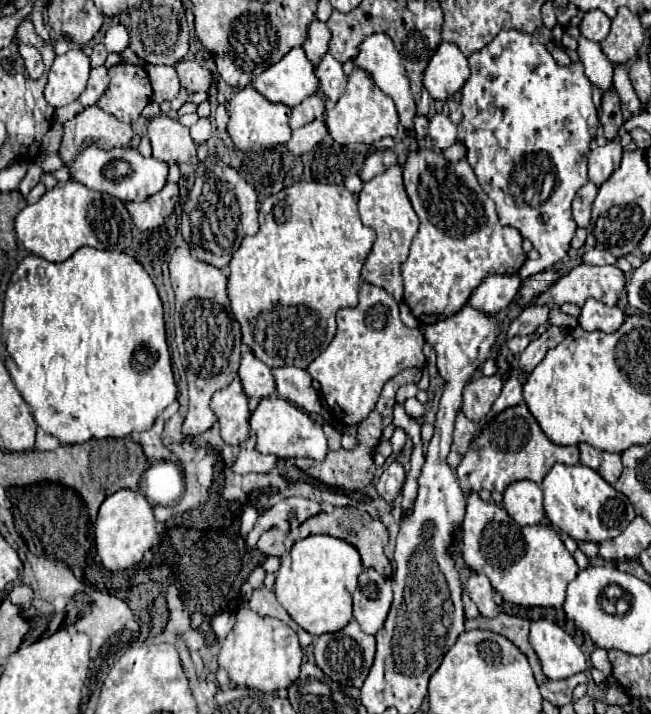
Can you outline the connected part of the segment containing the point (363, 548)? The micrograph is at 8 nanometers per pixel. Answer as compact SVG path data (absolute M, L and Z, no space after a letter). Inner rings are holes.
M337 507L337 509L333 509L331 513L313 515L311 519L307 519L307 523L303 523L303 525L299 527L299 537L303 539L303 537L307 537L307 535L319 535L319 533L323 533L323 535L331 535L331 537L339 537L339 539L343 539L343 541L349 541L349 543L359 551L365 569L367 569L367 567L373 567L373 569L377 569L381 575L391 577L391 563L389 563L389 559L387 559L385 553L383 553L383 547L385 547L387 541L389 541L387 527L385 527L379 519L373 519L369 513L361 513L361 511L357 513L357 511L359 511L359 509L355 509L355 507ZM343 509L347 509L349 515L345 515Z

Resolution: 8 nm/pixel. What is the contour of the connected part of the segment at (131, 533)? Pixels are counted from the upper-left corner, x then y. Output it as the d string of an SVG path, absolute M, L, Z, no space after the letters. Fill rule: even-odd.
M121 489L109 495L103 501L95 523L95 547L105 569L123 571L137 565L143 559L145 551L156 546L160 541L155 525L157 521L153 517L153 505L139 491Z

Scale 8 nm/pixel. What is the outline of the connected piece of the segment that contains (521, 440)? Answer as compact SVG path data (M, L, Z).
M519 403L495 415L495 419L491 419L491 423L487 423L487 427L483 427L475 435L463 461L459 463L457 477L465 495L469 495L471 491L477 493L481 489L503 493L511 483L523 481L523 479L529 479L541 485L541 479L547 475L547 471L555 463L577 465L579 449L575 445L561 447L561 445L551 443L541 431L531 411L527 409L527 405Z

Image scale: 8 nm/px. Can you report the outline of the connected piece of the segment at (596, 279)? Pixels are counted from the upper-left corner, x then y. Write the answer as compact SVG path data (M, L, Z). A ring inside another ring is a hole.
M581 263L567 275L559 277L545 293L539 295L537 303L573 303L583 307L583 303L593 297L605 305L615 305L619 293L625 287L625 275L615 265L587 265Z

